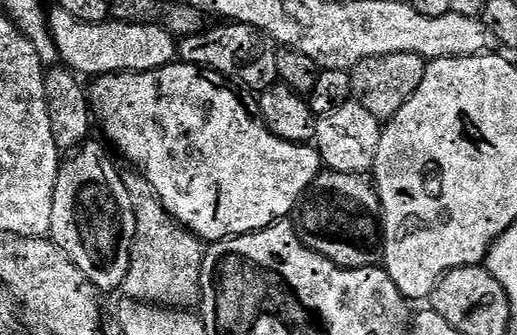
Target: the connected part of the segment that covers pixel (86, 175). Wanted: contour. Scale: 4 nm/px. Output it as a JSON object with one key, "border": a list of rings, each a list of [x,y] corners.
{"border":[[[84,142],[61,162],[58,181],[54,185],[54,213],[50,238],[57,247],[67,253],[80,274],[85,275],[96,286],[97,292],[119,292],[126,281],[126,269],[130,269],[130,253],[136,236],[136,218],[130,193],[126,193],[121,168],[118,169],[112,164],[112,159],[108,156],[109,148],[103,142],[100,143]]]}

